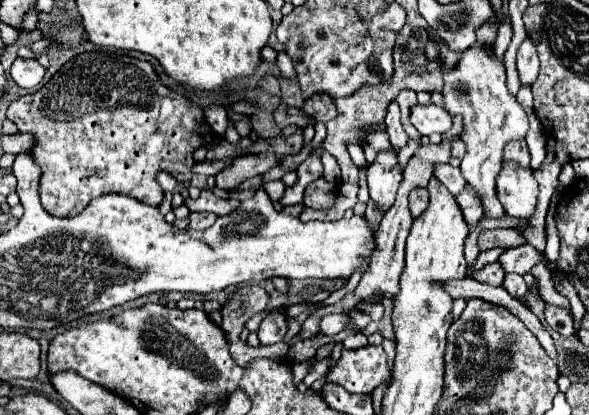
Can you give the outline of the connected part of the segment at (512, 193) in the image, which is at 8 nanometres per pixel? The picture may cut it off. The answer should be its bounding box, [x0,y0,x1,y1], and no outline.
[497,163,537,221]

